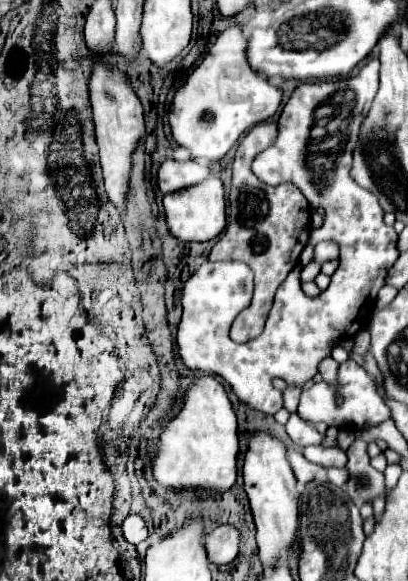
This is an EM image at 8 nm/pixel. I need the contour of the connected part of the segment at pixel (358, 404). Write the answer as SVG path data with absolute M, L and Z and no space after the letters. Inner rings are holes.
M351 358L339 366L339 376L337 376L337 386L335 388L321 380L321 382L315 382L311 388L307 386L303 390L297 414L305 422L327 424L329 428L331 426L333 428L349 426L349 428L355 428L355 430L365 430L365 428L377 426L377 424L391 418L391 412L389 412L387 404L381 400L381 396L377 396L377 386L373 386L371 376ZM337 396L343 398L341 404L337 404Z

